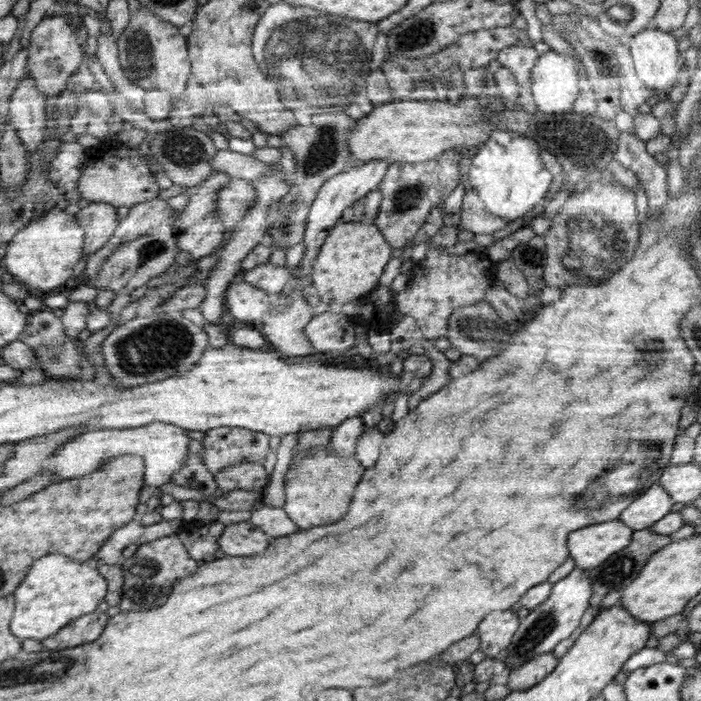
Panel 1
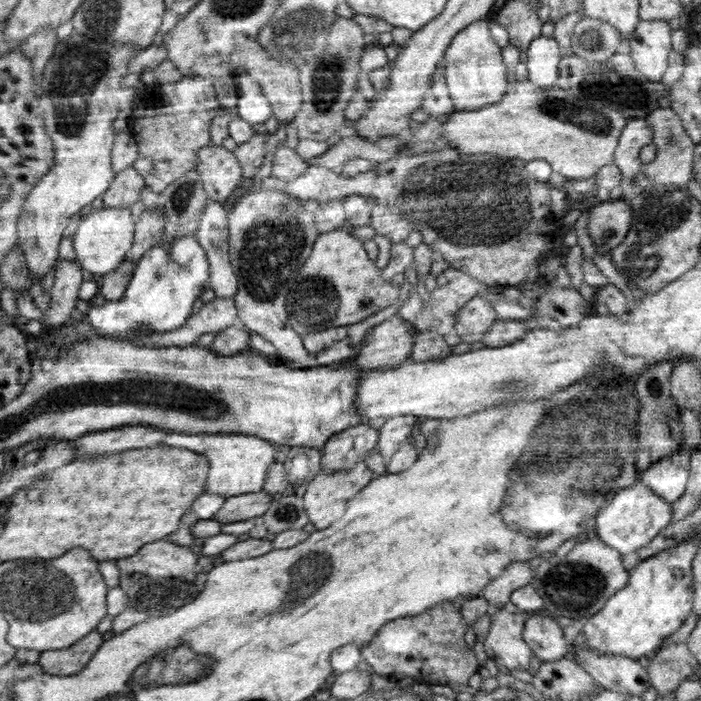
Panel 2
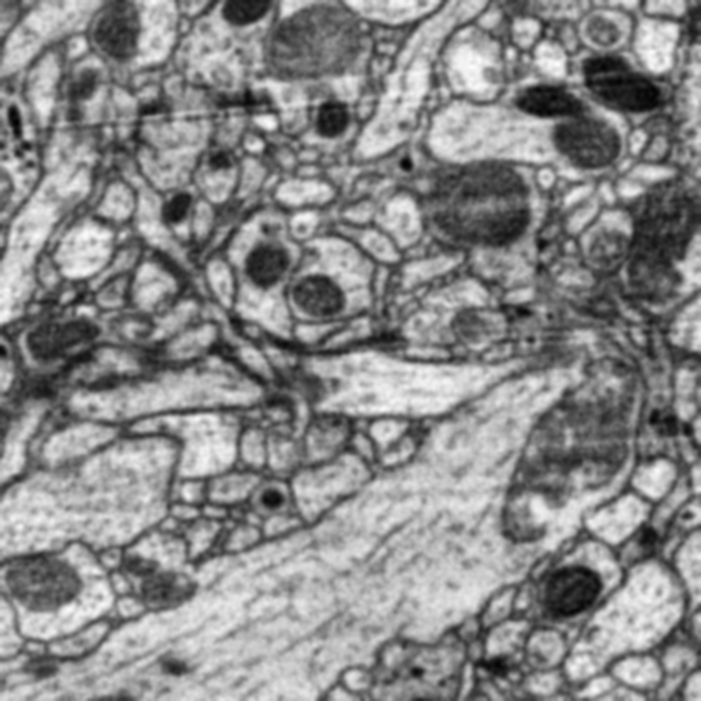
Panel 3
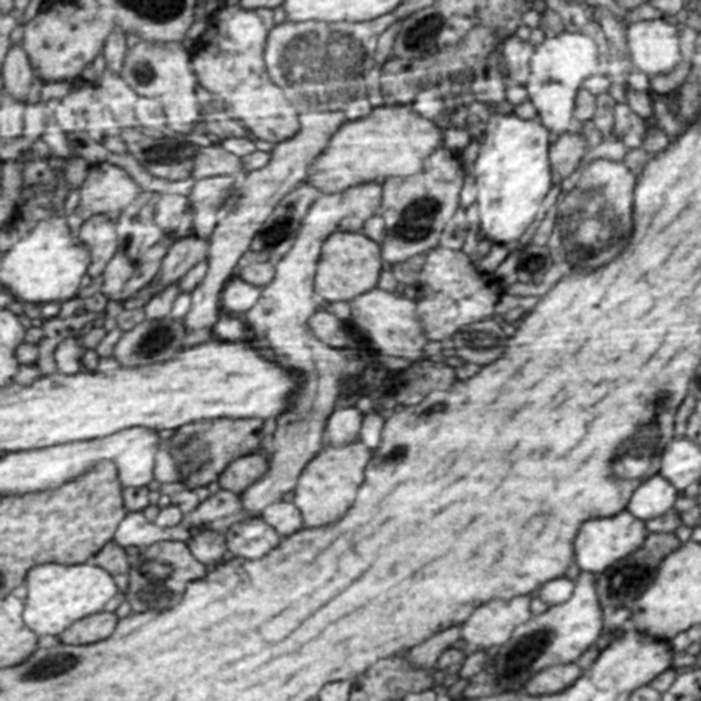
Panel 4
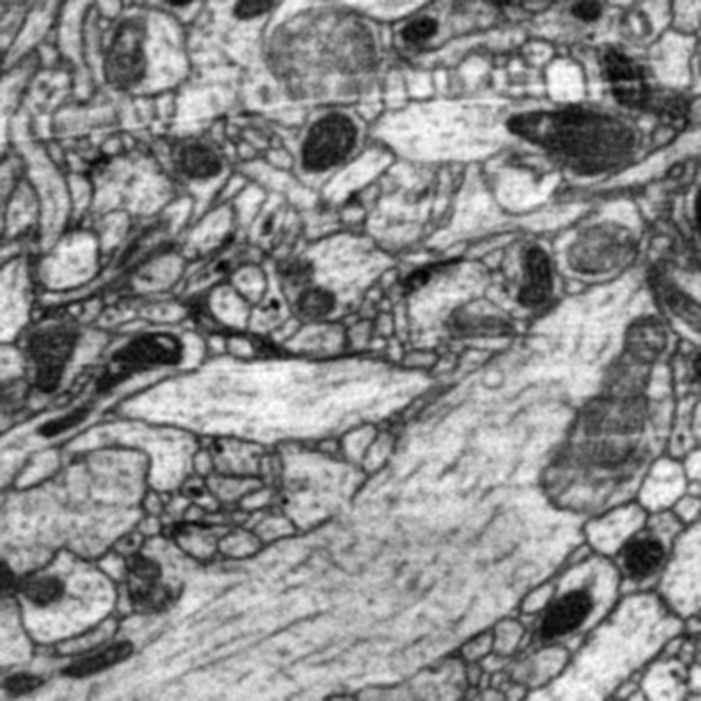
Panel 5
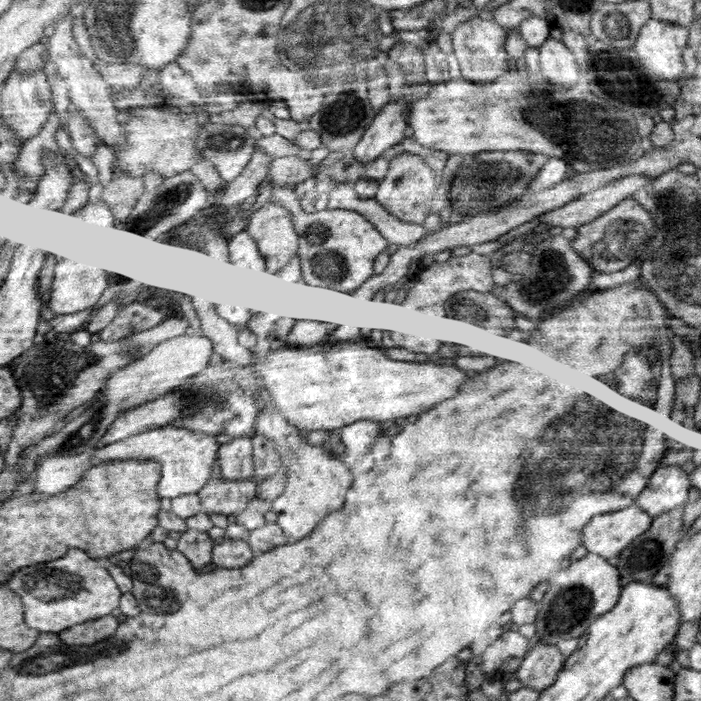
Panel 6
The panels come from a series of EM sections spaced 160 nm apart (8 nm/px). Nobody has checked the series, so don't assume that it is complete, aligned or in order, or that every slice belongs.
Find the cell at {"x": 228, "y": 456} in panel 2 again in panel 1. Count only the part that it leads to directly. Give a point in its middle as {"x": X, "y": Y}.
{"x": 165, "y": 450}

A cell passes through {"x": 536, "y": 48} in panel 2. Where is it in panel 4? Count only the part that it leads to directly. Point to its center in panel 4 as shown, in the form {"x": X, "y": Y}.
{"x": 560, "y": 64}

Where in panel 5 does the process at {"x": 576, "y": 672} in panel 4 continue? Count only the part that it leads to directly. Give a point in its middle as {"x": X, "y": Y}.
{"x": 543, "y": 666}

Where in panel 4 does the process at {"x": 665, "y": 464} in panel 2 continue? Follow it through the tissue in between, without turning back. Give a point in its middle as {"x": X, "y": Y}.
{"x": 657, "y": 497}

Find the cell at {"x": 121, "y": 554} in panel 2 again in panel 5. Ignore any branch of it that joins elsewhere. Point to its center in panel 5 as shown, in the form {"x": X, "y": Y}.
{"x": 89, "y": 508}

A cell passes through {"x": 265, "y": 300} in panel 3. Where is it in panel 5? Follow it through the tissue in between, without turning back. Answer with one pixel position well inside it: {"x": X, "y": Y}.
{"x": 249, "y": 281}

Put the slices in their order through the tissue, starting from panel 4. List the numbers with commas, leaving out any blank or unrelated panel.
4, 1, 5, 6, 3, 2

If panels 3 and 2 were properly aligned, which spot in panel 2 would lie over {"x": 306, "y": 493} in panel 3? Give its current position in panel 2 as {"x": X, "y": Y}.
{"x": 316, "y": 503}

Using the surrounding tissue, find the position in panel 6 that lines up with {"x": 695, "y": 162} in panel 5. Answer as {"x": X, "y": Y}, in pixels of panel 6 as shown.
{"x": 695, "y": 152}

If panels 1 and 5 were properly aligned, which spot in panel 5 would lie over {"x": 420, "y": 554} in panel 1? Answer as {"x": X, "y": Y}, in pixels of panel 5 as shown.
{"x": 423, "y": 556}

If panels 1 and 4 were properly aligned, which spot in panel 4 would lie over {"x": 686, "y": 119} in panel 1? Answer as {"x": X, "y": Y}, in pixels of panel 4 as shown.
{"x": 685, "y": 104}

